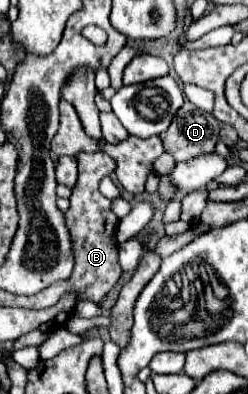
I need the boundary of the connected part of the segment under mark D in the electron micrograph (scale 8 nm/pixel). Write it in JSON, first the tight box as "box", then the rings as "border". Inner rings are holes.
{"box":[159,102,219,162],"border":[[[185,102],[177,118],[173,118],[171,126],[159,138],[175,162],[187,162],[203,154],[213,154],[219,140],[219,122],[213,114]]]}

